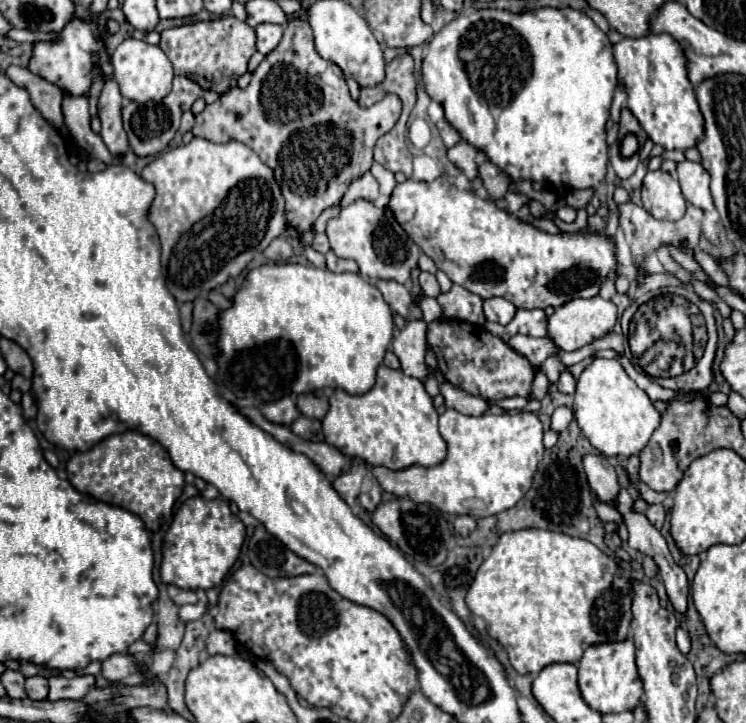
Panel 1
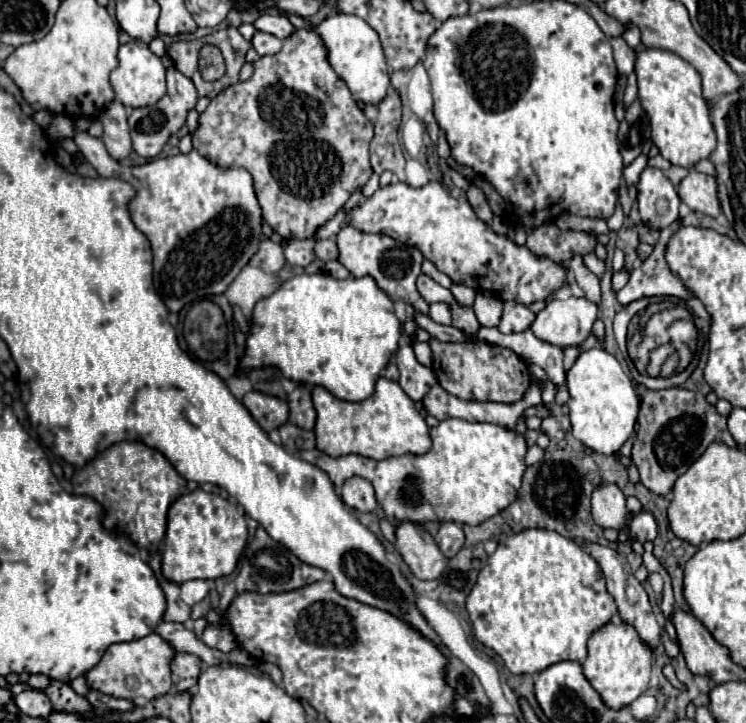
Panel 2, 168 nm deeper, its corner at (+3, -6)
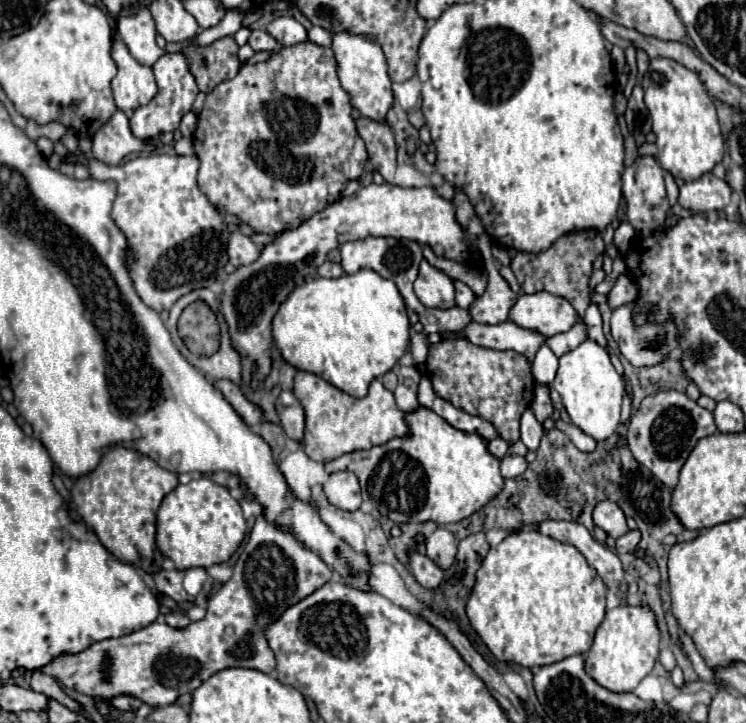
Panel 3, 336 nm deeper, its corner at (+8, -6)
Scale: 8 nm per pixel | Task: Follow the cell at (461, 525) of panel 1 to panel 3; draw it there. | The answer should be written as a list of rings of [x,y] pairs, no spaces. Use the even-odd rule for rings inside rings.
[[[436,529],[428,539],[426,539],[426,555],[440,567],[448,569],[454,561],[456,555],[456,539],[450,531],[446,529]]]

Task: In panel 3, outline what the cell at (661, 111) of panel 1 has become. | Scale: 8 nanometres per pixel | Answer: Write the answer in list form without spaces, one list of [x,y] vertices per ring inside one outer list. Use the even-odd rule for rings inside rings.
[[[652,59],[642,87],[644,103],[652,117],[652,131],[658,137],[656,147],[660,165],[684,181],[700,179],[700,175],[710,173],[724,159],[726,143],[714,101],[706,93],[700,77],[674,59]]]

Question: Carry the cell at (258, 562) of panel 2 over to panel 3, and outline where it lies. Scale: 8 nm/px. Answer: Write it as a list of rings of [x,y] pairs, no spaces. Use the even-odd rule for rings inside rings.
[[[260,513],[230,581],[210,597],[204,619],[182,629],[168,623],[150,623],[130,635],[94,643],[80,655],[60,655],[40,671],[84,695],[112,699],[124,693],[152,707],[172,705],[180,695],[192,693],[210,675],[228,667],[248,667],[272,675],[276,659],[264,635],[268,623],[276,623],[288,607],[312,595],[330,579],[332,569],[312,549],[304,547],[290,531],[268,523]],[[106,655],[110,655],[108,673],[104,673]]]

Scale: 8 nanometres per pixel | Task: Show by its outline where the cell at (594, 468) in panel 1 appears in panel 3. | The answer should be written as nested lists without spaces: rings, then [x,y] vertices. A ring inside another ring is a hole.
[[[600,501],[594,509],[594,523],[596,527],[604,529],[610,537],[618,539],[620,535],[628,533],[626,527],[626,517],[622,509],[614,501]]]

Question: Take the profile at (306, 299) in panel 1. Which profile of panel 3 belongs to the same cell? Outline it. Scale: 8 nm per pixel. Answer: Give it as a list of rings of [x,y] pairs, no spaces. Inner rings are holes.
[[[372,269],[338,279],[314,277],[298,285],[274,317],[274,343],[282,357],[302,371],[310,371],[352,397],[364,397],[372,379],[388,373],[410,347],[410,321],[398,287]]]

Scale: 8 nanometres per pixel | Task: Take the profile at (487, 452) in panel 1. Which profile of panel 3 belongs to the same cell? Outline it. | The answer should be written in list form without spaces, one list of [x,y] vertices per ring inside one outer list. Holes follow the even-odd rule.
[[[418,407],[404,415],[408,423],[408,435],[390,439],[388,443],[376,445],[372,449],[352,451],[334,461],[326,463],[326,473],[336,471],[352,471],[362,487],[362,499],[370,501],[384,517],[394,523],[456,523],[464,517],[470,517],[474,511],[482,509],[490,499],[494,499],[504,485],[504,477],[500,475],[500,461],[488,453],[484,441],[478,435],[468,435],[464,431],[454,429],[434,411],[426,407]]]

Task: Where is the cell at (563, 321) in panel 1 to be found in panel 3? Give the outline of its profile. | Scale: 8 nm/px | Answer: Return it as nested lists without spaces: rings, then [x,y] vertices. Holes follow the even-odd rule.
[[[538,291],[536,295],[518,295],[508,317],[516,325],[538,331],[546,337],[568,331],[578,319],[574,307],[564,297],[546,291]]]

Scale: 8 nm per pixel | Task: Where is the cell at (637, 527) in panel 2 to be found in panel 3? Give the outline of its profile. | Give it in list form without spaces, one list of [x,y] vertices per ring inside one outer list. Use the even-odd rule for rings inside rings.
[[[628,531],[626,535],[616,539],[616,551],[618,553],[632,553],[640,541],[640,531]]]

